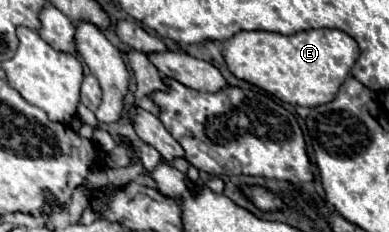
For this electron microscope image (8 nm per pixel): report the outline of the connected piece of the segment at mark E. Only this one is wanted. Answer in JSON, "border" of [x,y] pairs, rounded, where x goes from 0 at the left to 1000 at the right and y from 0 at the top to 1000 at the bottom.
{"border":[[[851,121],[779,129],[748,155],[661,138],[661,155],[599,155],[573,181],[573,250],[604,336],[656,362],[753,457],[820,457],[851,440],[877,353],[897,328],[918,241],[918,181],[897,147]]]}

